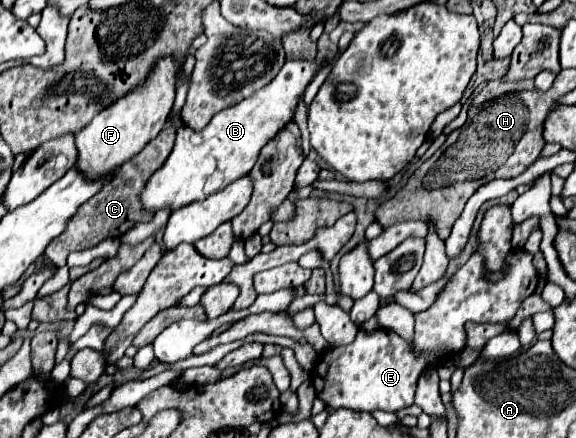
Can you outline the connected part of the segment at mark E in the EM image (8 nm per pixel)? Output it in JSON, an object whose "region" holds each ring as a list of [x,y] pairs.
{"region":[[[512,249],[508,255],[508,265],[510,271],[502,281],[488,283],[482,279],[486,271],[480,255],[472,255],[468,263],[452,275],[436,301],[426,311],[414,313],[416,325],[410,343],[390,329],[376,329],[372,333],[360,329],[350,345],[324,353],[312,371],[316,395],[332,409],[348,407],[368,413],[374,409],[384,409],[394,413],[410,407],[414,403],[414,391],[420,375],[466,347],[466,323],[508,325],[522,301],[534,293],[538,273],[532,265],[532,255]]]}

